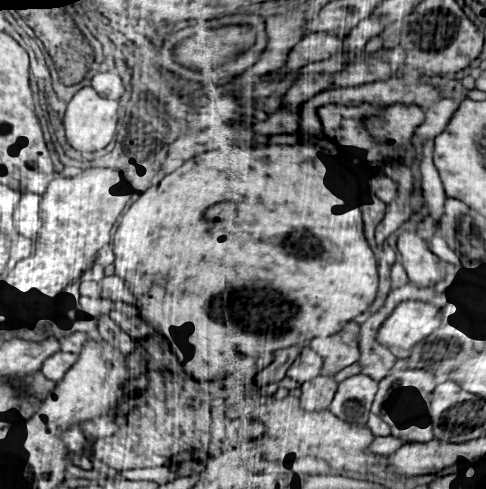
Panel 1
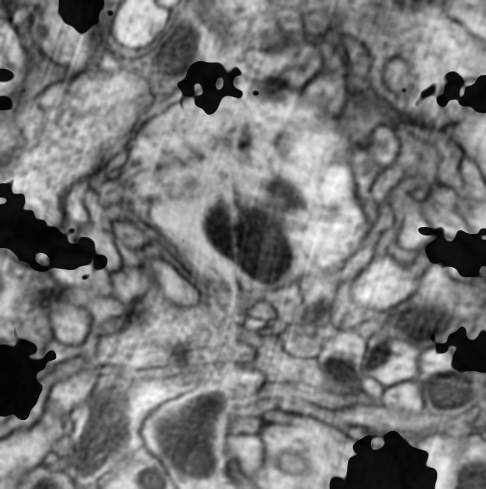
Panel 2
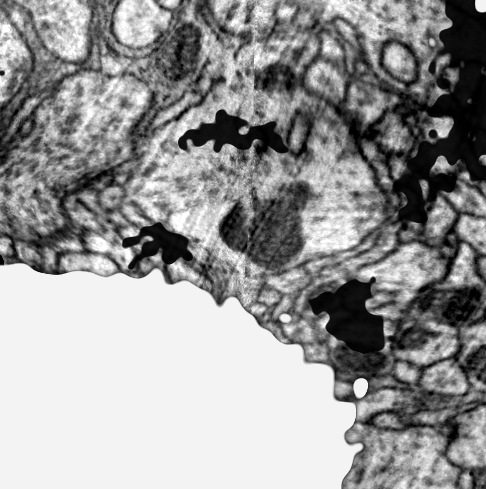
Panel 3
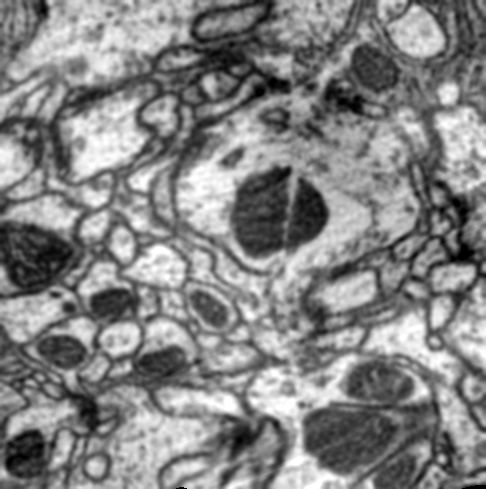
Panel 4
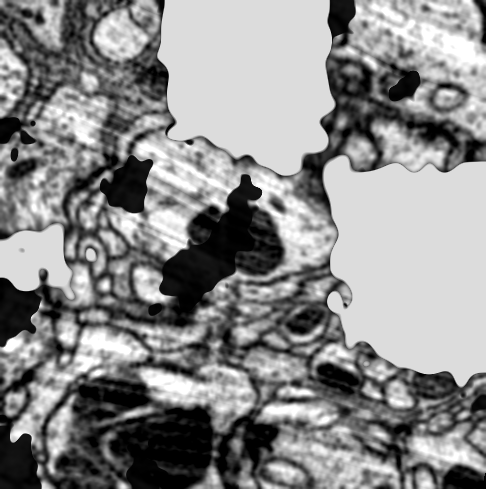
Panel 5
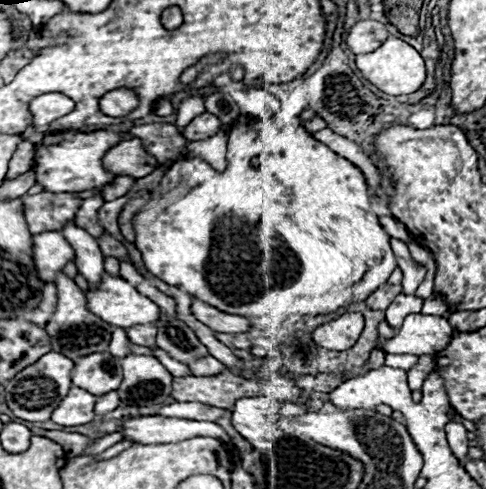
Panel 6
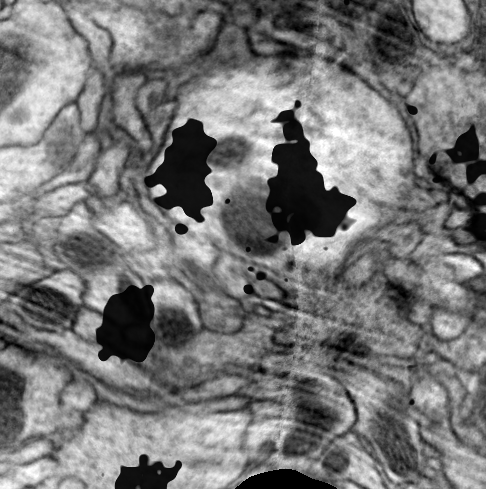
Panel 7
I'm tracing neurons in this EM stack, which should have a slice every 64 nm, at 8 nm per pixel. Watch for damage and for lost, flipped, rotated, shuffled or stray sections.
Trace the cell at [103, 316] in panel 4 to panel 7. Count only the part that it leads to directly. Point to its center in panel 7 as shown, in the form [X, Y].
[82, 247]

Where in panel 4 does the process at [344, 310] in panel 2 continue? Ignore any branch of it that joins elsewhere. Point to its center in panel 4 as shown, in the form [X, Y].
[172, 302]

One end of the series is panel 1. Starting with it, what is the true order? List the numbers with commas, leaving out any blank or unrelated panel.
1, 7, 2, 3, 6, 5, 4

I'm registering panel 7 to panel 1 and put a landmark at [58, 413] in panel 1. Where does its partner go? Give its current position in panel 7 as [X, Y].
[460, 305]

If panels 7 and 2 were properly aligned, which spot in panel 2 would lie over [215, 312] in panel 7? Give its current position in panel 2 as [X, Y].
[307, 341]

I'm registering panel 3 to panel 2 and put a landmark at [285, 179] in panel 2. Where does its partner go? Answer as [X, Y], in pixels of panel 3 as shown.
[301, 178]

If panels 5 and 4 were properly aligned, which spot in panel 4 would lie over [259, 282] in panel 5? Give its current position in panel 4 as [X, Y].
[248, 269]

